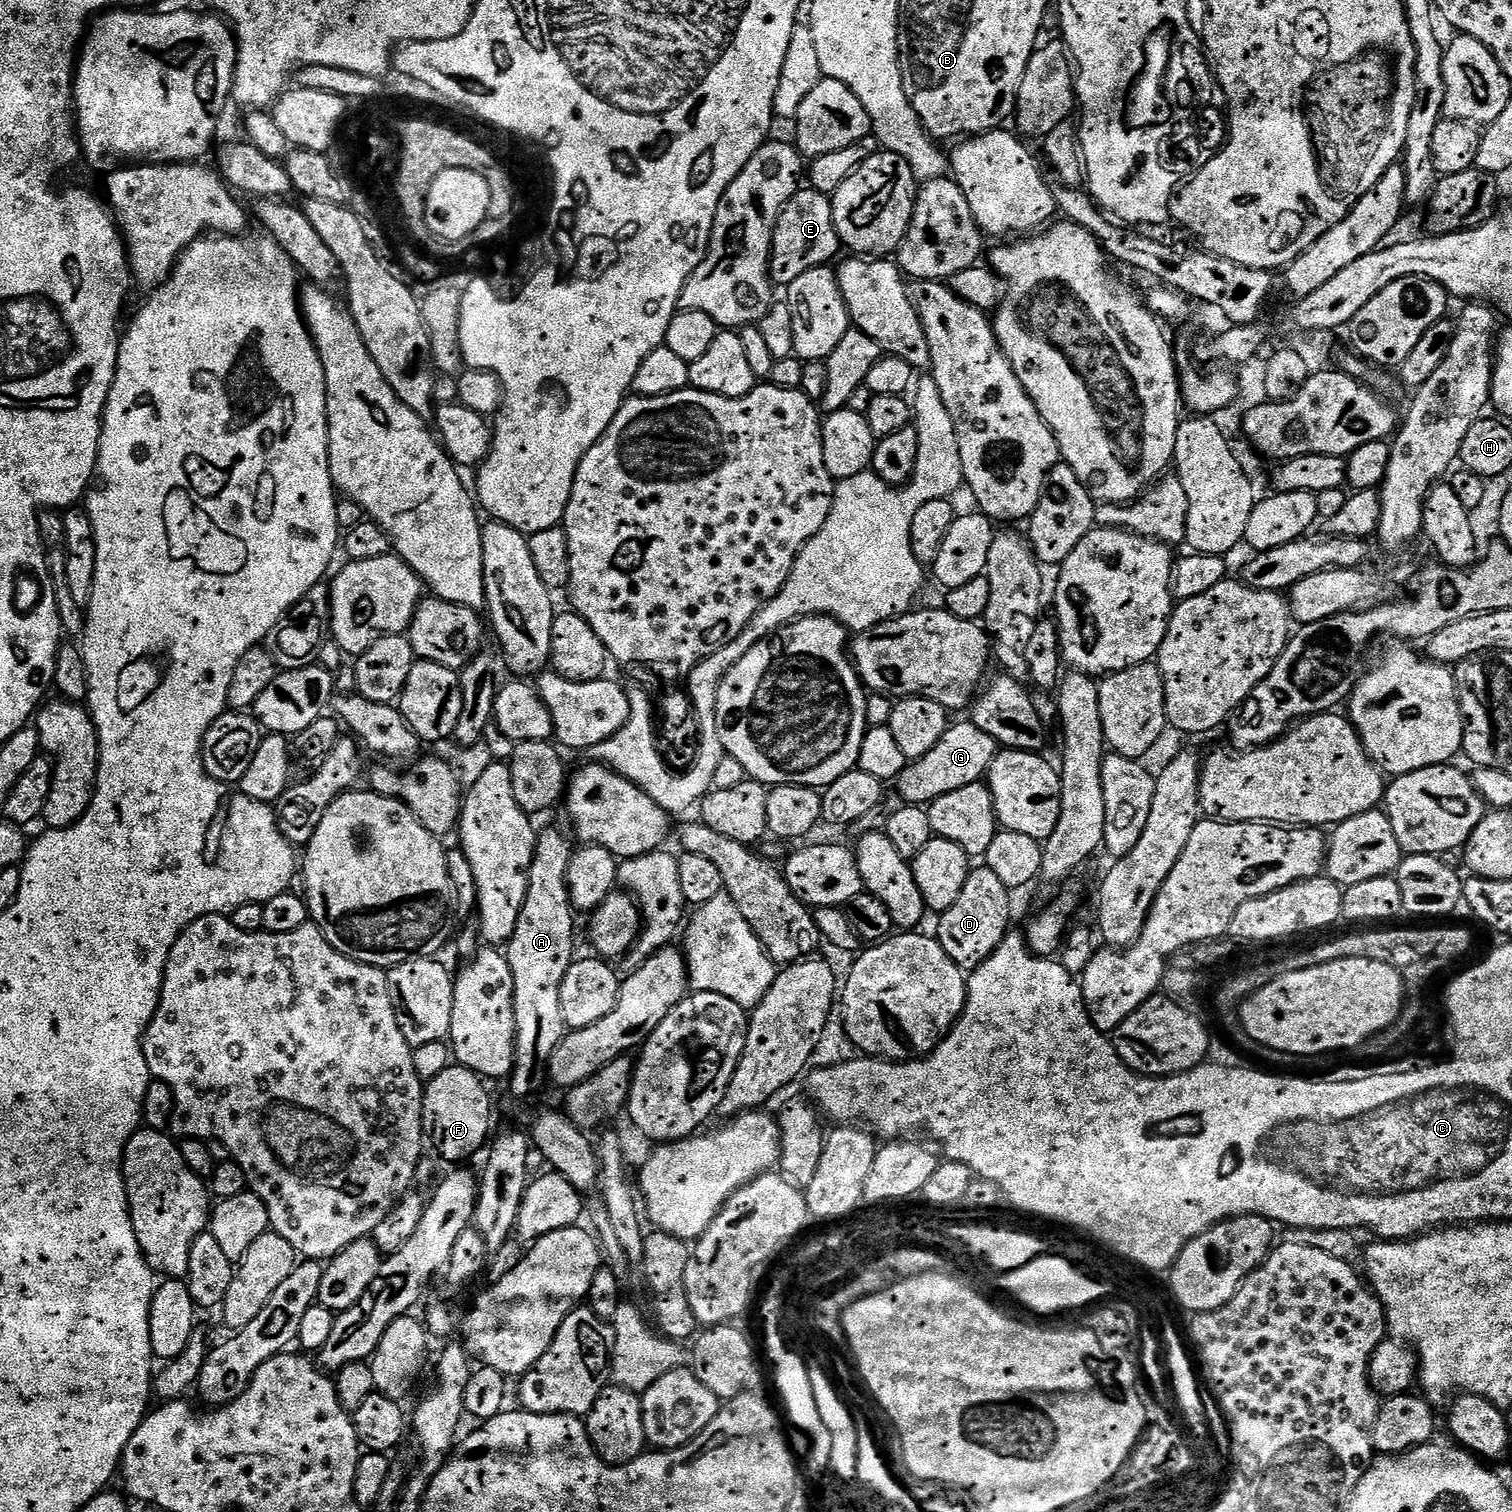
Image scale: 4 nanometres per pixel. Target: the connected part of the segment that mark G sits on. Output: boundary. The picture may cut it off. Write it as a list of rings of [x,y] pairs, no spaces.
[[[970,722],[953,723],[948,731],[942,734],[938,746],[930,750],[921,760],[914,760],[902,770],[902,774],[894,781],[895,791],[904,804],[927,806],[932,801],[942,798],[942,794],[950,794],[950,790],[958,790],[961,786],[981,783],[988,775],[990,762],[994,762],[998,745],[986,730],[978,730]]]

